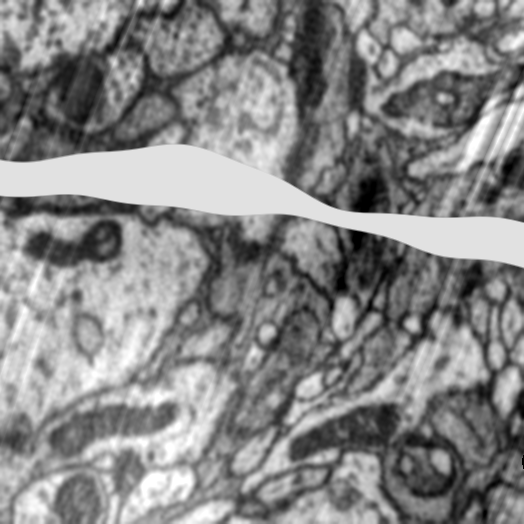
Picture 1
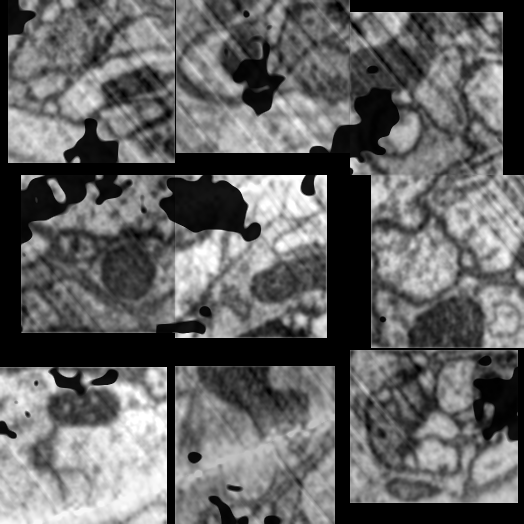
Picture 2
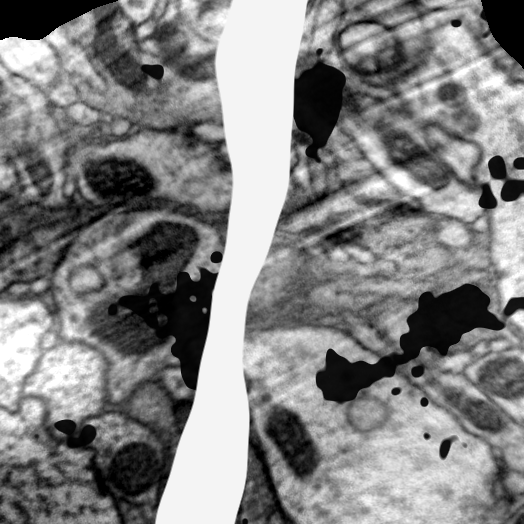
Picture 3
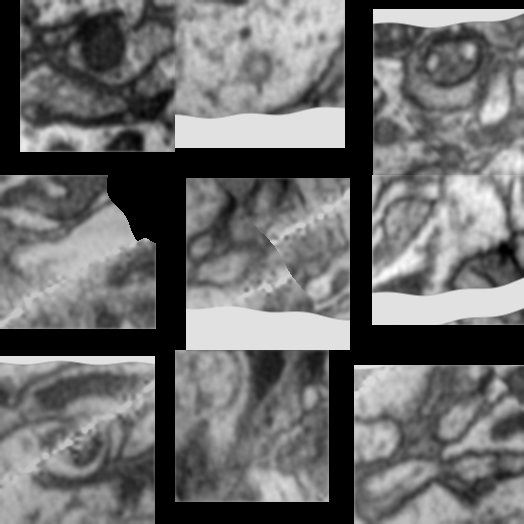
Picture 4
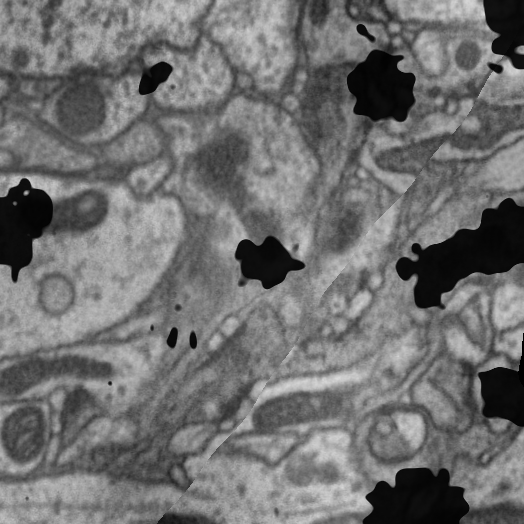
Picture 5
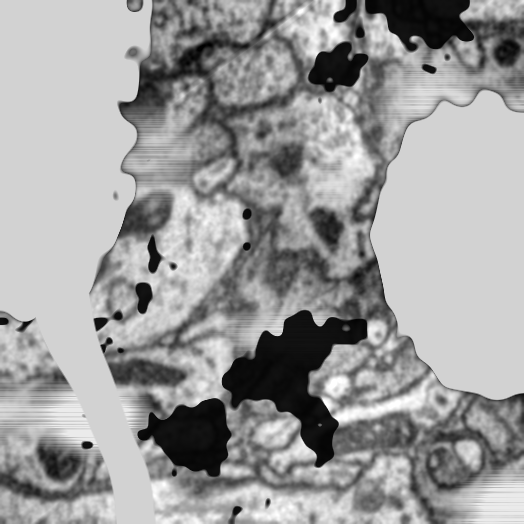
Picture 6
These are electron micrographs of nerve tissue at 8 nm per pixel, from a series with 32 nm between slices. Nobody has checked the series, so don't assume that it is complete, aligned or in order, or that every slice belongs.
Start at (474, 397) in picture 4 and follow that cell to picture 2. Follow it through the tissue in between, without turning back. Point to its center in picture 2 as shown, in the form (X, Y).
(49, 85)

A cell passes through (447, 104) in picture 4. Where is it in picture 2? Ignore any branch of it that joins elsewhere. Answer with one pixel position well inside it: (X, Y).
(439, 150)

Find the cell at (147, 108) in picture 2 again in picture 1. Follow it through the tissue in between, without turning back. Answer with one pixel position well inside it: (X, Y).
(275, 491)

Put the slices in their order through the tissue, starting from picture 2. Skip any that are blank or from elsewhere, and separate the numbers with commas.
2, 3, 5, 6, 1, 4

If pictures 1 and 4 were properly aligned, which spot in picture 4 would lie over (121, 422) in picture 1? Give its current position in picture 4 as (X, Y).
(106, 385)

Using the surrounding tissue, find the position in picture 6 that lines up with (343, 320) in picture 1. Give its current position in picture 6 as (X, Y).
(375, 326)

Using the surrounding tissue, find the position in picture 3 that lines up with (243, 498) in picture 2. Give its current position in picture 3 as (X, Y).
(304, 263)

